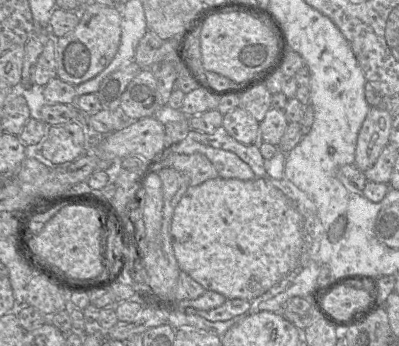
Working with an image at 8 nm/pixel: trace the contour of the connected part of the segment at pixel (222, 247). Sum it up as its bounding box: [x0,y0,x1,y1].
[170,176,304,301]

